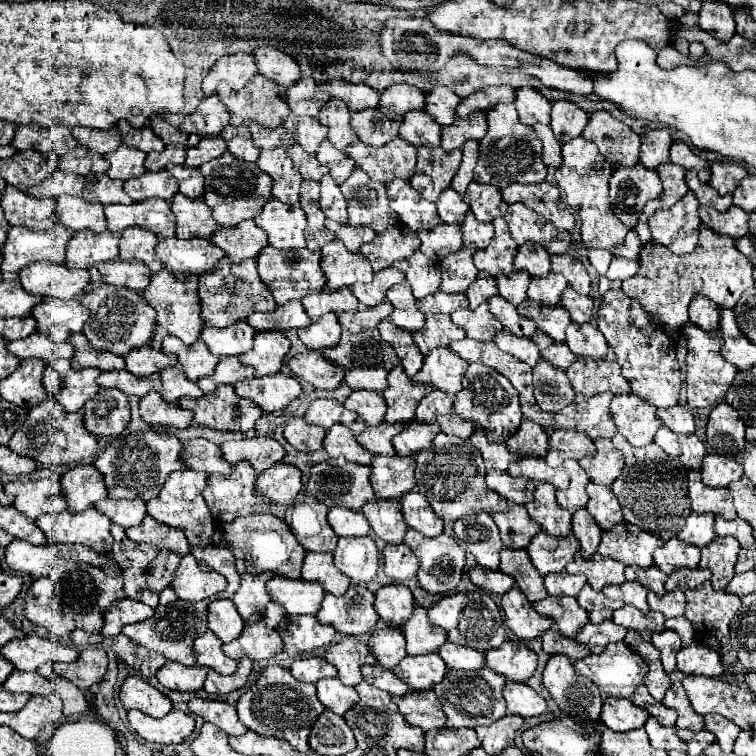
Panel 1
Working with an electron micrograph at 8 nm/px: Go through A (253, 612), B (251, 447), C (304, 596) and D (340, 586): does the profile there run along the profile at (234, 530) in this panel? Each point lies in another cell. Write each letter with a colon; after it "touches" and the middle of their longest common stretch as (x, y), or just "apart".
A: touches (248, 571)
B: apart
C: touches (286, 576)
D: touches (302, 564)

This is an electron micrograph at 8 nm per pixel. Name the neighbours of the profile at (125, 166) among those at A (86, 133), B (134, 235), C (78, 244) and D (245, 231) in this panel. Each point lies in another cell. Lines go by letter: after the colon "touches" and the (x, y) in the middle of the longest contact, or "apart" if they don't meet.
A: touches (114, 150)
B: apart
C: apart
D: apart

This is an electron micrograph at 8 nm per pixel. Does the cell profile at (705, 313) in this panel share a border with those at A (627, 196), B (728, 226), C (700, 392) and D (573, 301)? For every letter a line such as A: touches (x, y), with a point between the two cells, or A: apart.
A: apart
B: apart
C: touches (702, 328)
D: apart

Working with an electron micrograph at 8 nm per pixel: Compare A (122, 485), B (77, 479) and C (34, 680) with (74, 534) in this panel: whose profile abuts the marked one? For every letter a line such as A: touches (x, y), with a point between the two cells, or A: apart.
A: apart
B: touches (79, 511)
C: apart

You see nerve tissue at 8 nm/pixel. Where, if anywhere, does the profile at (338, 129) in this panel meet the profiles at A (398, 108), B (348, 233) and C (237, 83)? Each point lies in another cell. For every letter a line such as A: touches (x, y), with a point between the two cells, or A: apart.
A: apart
B: apart
C: apart

